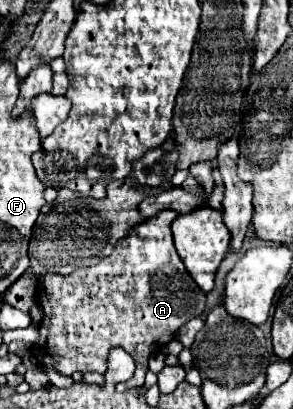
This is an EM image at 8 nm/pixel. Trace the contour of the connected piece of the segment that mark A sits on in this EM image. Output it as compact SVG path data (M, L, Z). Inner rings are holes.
M160 211L160 215L142 221L116 243L114 251L108 257L104 257L94 267L82 267L68 275L44 273L40 277L38 299L40 305L44 307L44 319L38 327L40 341L32 347L34 357L38 359L40 365L54 365L64 375L72 375L74 371L104 373L108 351L112 347L122 347L134 357L136 373L130 381L118 383L116 389L124 391L144 383L150 355L160 351L164 343L174 339L176 331L186 321L190 321L192 317L200 317L206 303L206 295L200 291L194 279L186 275L188 271L174 249L170 225L176 217L178 217L176 211Z

